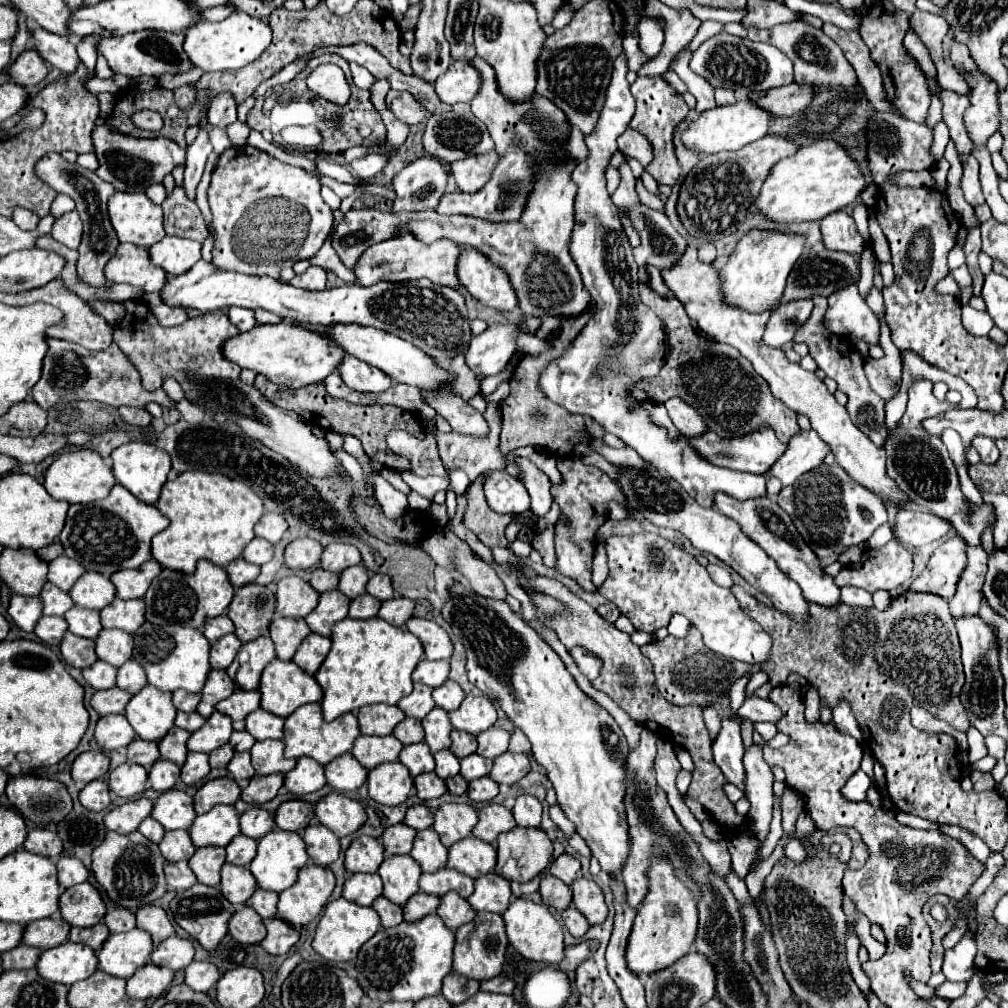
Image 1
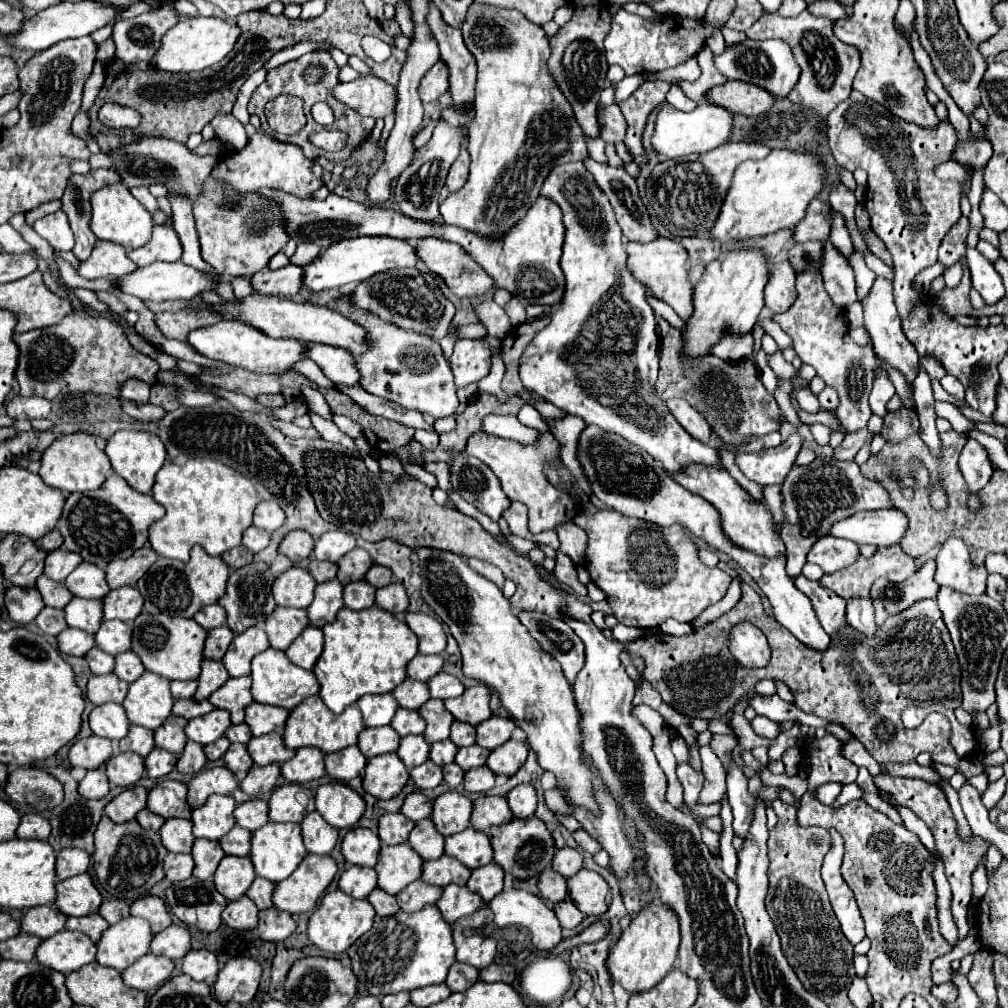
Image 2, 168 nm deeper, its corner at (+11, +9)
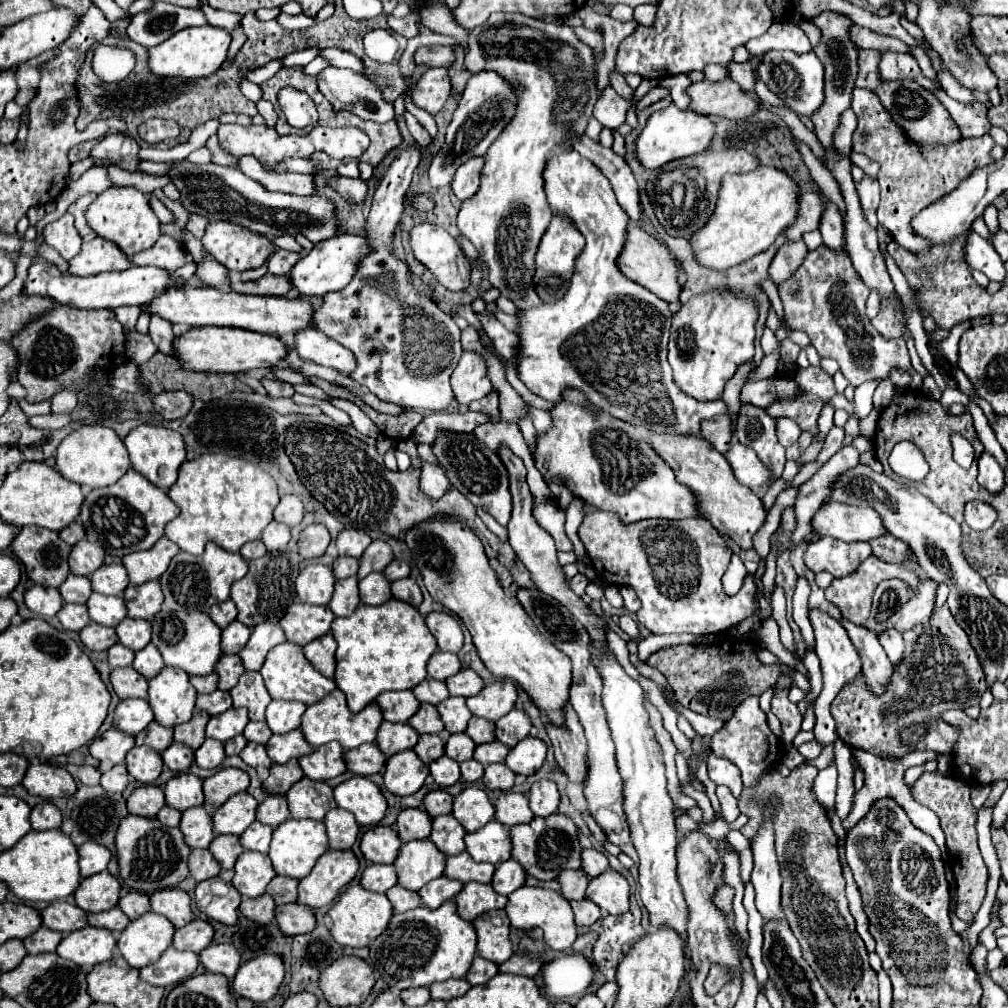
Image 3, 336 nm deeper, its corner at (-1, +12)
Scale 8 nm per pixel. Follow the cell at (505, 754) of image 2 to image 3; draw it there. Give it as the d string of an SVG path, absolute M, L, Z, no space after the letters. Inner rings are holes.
M527 736L515 748L509 750L505 764L515 774L531 776L531 774L535 774L541 768L543 760L545 760L545 752L547 752L547 746L545 746L543 740L533 738L533 736Z

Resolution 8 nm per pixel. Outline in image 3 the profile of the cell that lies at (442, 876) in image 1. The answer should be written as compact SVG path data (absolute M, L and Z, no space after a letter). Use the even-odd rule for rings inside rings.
M461 852L457 856L449 856L447 858L447 866L445 866L445 876L451 880L459 880L463 884L475 880L475 882L491 882L491 876L495 872L495 866L491 864L479 864L475 862L467 852Z

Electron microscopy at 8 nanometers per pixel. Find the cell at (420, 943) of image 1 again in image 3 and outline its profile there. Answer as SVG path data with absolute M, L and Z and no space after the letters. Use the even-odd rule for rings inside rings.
M445 902L437 910L419 906L403 914L393 914L385 932L371 944L369 958L377 976L387 982L389 988L407 990L449 978L465 978L475 956L475 944L473 924L459 918L455 902Z

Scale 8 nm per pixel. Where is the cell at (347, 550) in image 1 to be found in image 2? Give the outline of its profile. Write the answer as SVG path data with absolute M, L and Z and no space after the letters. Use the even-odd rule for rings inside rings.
M327 531L319 537L313 557L325 559L325 561L339 561L345 553L349 553L355 547L355 537L345 531Z

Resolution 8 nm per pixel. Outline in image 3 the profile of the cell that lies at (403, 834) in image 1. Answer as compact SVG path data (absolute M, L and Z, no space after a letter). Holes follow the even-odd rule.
M407 808L397 816L397 834L401 842L423 840L431 834L431 816L419 808Z

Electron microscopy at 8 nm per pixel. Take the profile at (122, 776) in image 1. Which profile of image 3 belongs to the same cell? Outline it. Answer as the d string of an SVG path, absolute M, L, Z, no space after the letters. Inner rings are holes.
M135 746L127 752L127 762L125 762L129 774L141 782L141 784L151 784L163 770L163 760L161 756L151 750L149 746Z

